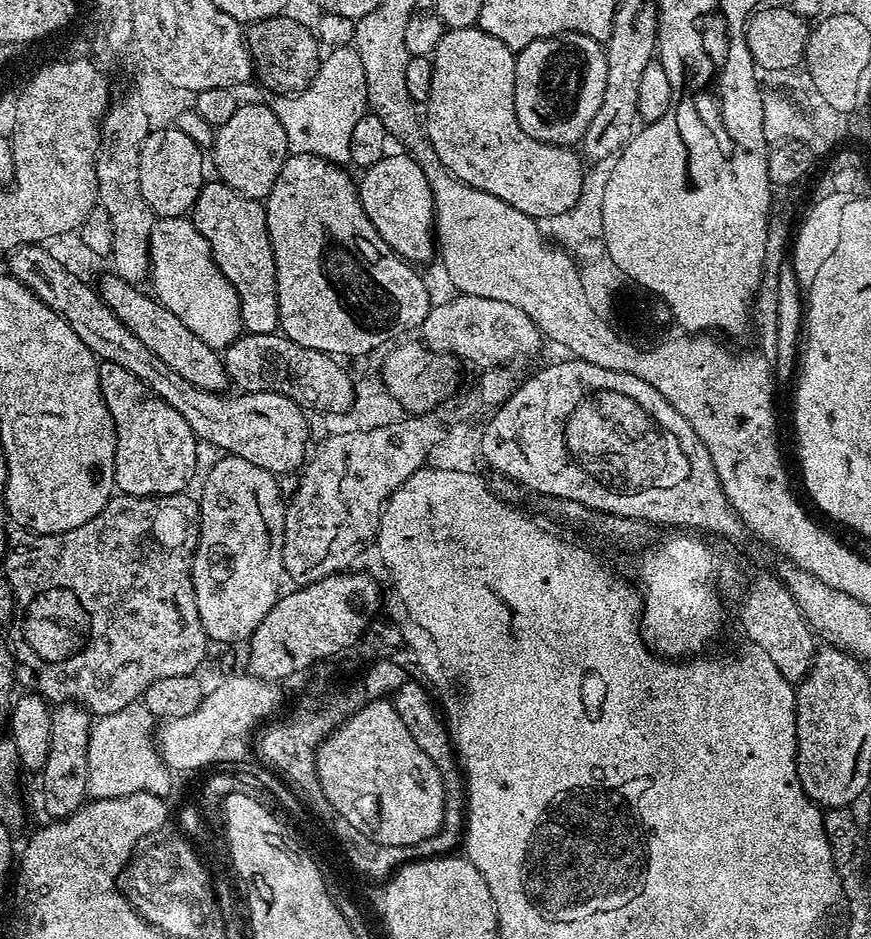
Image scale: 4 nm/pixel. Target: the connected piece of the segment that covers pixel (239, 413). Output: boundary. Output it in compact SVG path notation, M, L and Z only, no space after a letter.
M23 244L21 248L16 248L7 257L7 271L38 298L42 298L50 310L57 312L68 323L70 330L74 330L74 334L86 342L97 361L114 362L114 366L130 370L130 374L134 374L154 395L162 398L166 406L174 406L174 410L186 418L186 426L190 426L197 441L204 443L205 440L221 448L221 453L246 458L246 462L254 462L254 466L262 466L262 470L273 474L295 473L305 463L310 447L304 408L282 394L241 391L232 396L198 390L198 386L186 382L186 378L170 370L170 366L166 366L158 354L150 354L150 350L146 350L146 346L142 346L142 342L138 342L138 338L126 330L110 306L106 306L99 291L93 285L91 288L82 277L75 276L54 253L44 248L47 247L40 244Z

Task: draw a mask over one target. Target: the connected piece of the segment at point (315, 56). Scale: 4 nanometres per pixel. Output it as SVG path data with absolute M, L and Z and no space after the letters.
M288 15L254 20L246 28L246 43L248 53L252 56L255 79L260 79L272 94L291 94L306 90L318 74L322 61L322 45L315 31Z

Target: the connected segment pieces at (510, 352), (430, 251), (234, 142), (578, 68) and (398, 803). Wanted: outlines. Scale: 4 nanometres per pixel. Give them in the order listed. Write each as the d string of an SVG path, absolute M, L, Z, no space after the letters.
M456 294L453 297L453 300L448 300L445 304L433 303L431 310L420 324L418 336L426 347L432 348L435 352L455 356L461 362L469 360L470 363L477 364L477 369L480 370L500 365L515 365L518 362L515 360L520 360L523 356L532 356L539 350L542 330L529 316L522 314L518 306L510 306L510 302L498 302L492 296L478 298Z
M385 154L381 160L374 162L374 166L363 169L358 180L360 201L381 238L393 248L404 260L420 266L423 260L433 259L434 256L434 213L432 210L432 195L430 186L426 182L426 174L422 174L422 166L407 154L392 156Z
M241 103L231 118L215 129L210 164L220 175L217 176L219 183L230 186L246 198L264 202L270 190L274 190L274 182L278 182L278 174L289 155L286 133L274 110L267 103Z
M565 32L562 36L547 36L541 40L532 40L530 46L526 46L522 51L516 53L516 81L514 82L514 110L518 114L518 126L530 134L538 142L547 144L559 144L561 146L576 146L581 143L590 126L594 122L594 114L598 114L598 106L602 106L602 94L606 94L606 62L608 61L605 49L601 41L591 40L588 36L583 36L577 32Z
M391 699L375 700L356 709L324 737L316 750L316 777L329 809L348 822L353 833L382 847L415 849L415 844L423 845L431 839L444 822L445 780L430 754L414 742L414 734L410 734L406 722L398 718Z

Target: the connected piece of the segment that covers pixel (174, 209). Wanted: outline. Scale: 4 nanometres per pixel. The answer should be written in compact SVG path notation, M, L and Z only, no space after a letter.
M178 127L154 128L141 148L142 197L156 218L162 216L188 216L201 188L206 183L205 153Z

